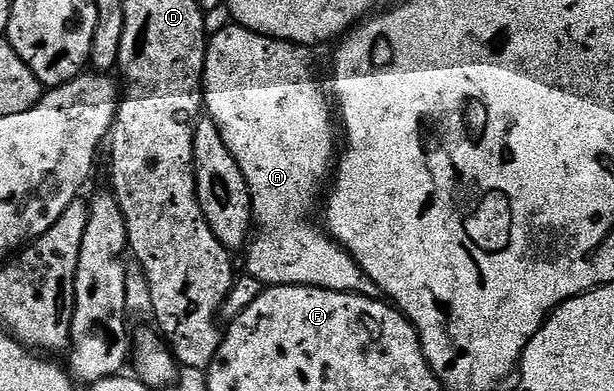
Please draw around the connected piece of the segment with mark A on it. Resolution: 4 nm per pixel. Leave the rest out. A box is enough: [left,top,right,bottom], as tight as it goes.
[202,24,378,298]

